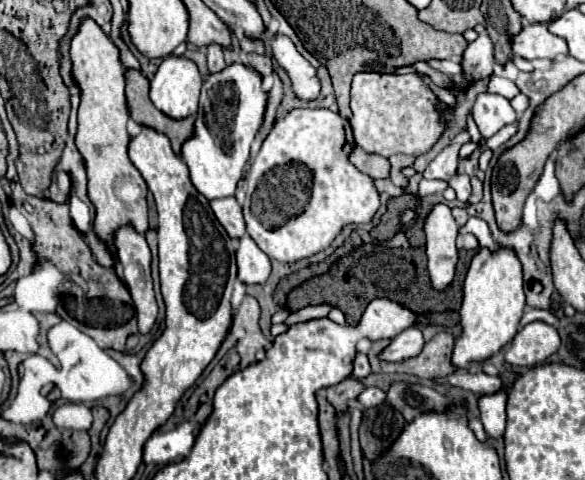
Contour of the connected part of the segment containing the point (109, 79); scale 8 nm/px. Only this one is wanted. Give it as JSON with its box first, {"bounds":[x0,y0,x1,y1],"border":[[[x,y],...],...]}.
{"bounds":[69,17,147,253],"border":[[[89,17],[81,19],[77,33],[71,39],[69,47],[71,57],[71,75],[79,87],[79,113],[77,113],[77,135],[75,145],[85,159],[87,177],[89,177],[89,199],[95,205],[95,231],[109,245],[113,253],[111,237],[117,227],[129,223],[135,231],[147,231],[147,185],[143,177],[129,161],[127,155],[127,103],[125,103],[125,67],[119,61],[119,49],[103,33],[103,29]]]}

